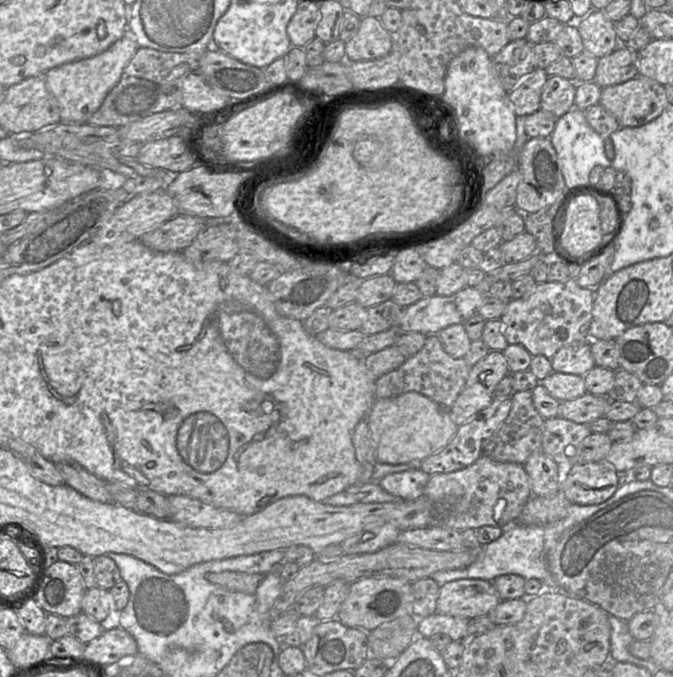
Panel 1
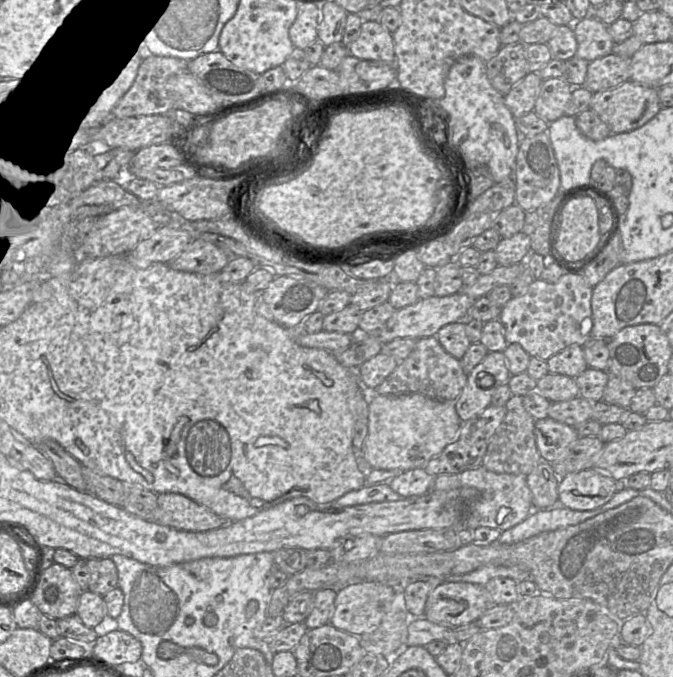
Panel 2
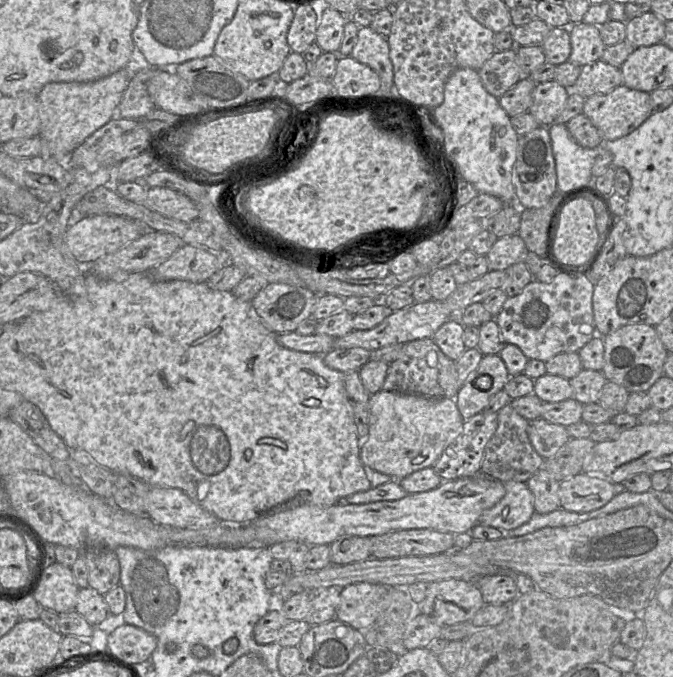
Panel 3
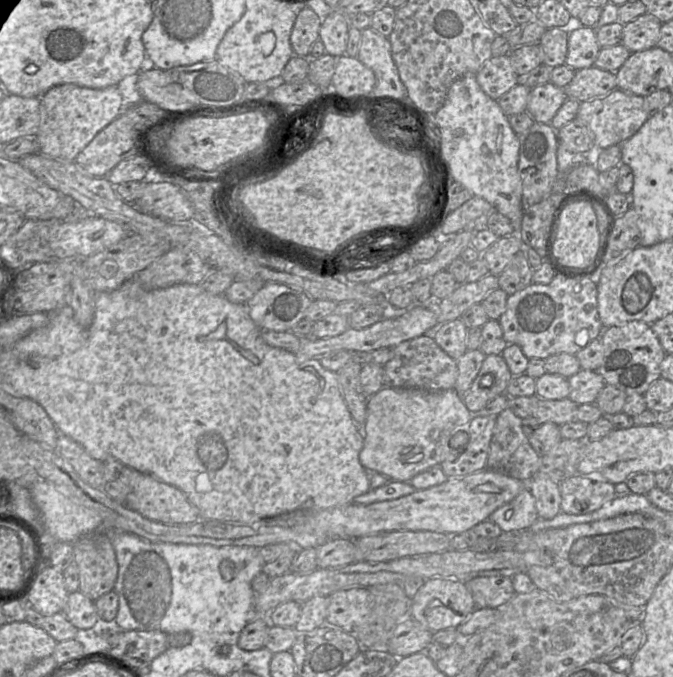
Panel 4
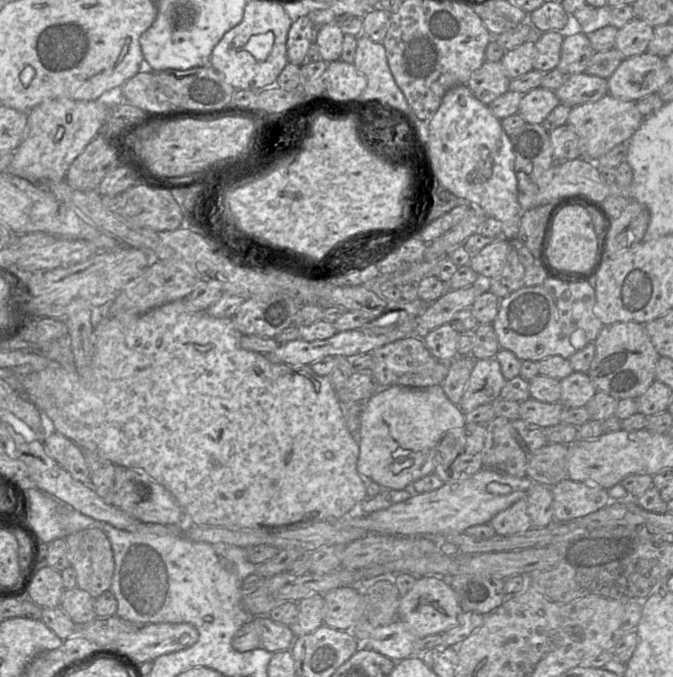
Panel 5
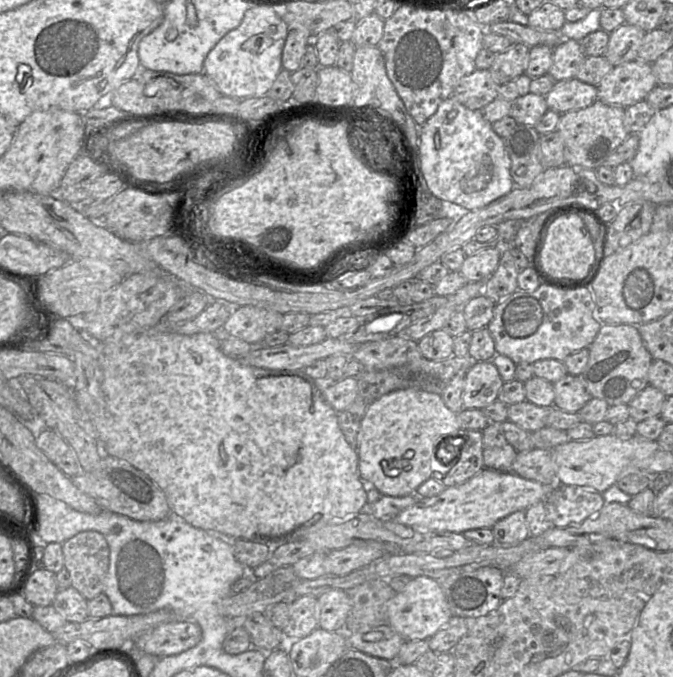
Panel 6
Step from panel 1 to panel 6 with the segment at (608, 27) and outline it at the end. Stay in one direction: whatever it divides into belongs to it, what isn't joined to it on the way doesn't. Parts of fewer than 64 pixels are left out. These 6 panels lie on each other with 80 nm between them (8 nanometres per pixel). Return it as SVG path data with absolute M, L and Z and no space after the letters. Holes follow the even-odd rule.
M562 39L553 50L553 63L548 73L556 81L573 78L586 57L579 41Z

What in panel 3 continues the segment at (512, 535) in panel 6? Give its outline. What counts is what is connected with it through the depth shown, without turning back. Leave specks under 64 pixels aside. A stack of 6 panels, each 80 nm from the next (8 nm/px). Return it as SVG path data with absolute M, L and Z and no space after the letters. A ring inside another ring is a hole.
M504 482L505 495L480 516L479 524L509 532L526 523L535 513L533 494L525 482Z

